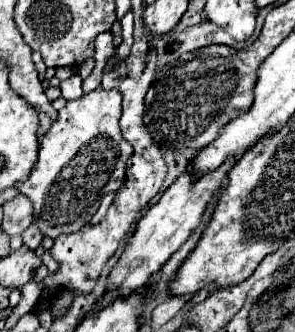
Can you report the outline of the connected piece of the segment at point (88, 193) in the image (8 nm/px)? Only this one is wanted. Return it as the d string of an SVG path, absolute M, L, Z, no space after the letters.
M102 87L72 103L66 103L66 107L58 111L58 121L42 137L36 169L32 171L28 181L16 185L18 191L34 203L34 221L38 223L38 227L46 237L58 237L62 233L80 231L98 211L102 197L106 193L118 191L124 185L124 171L126 171L126 161L132 155L132 145L122 137L120 117L122 117L120 91L118 89L106 91Z

